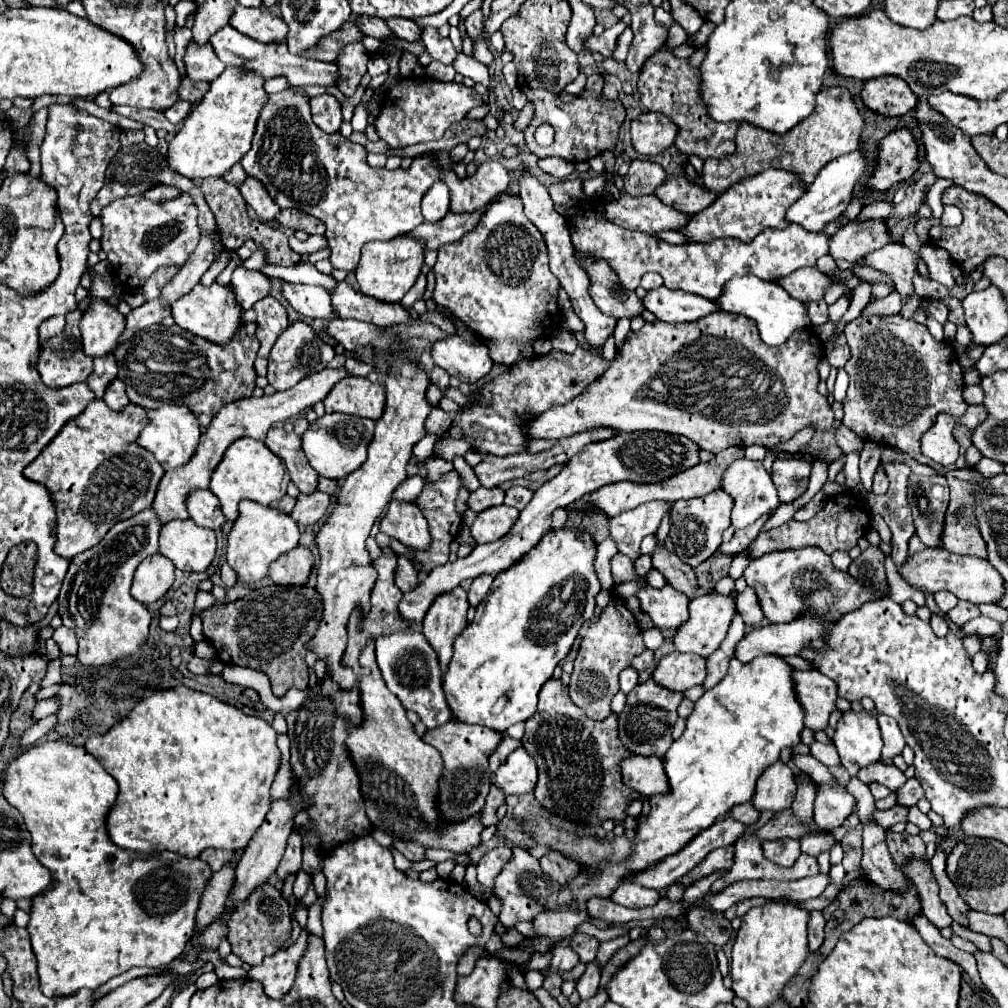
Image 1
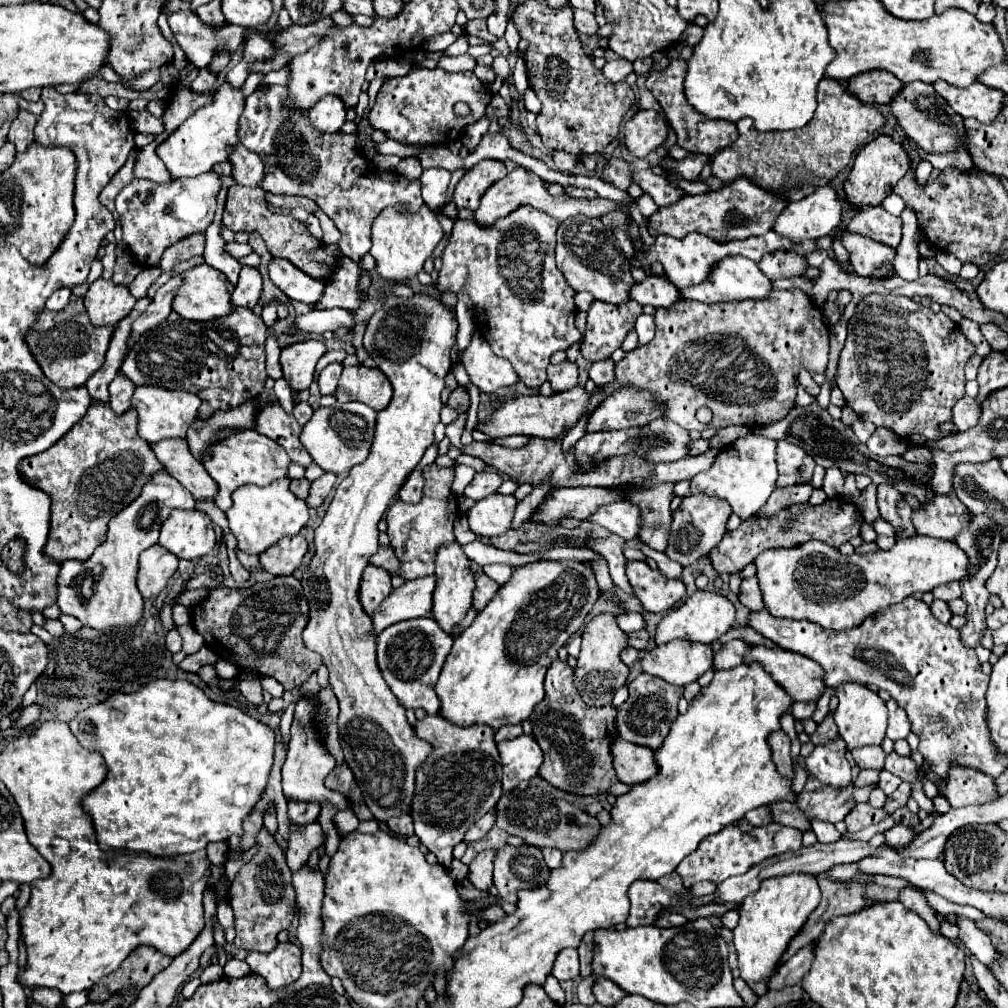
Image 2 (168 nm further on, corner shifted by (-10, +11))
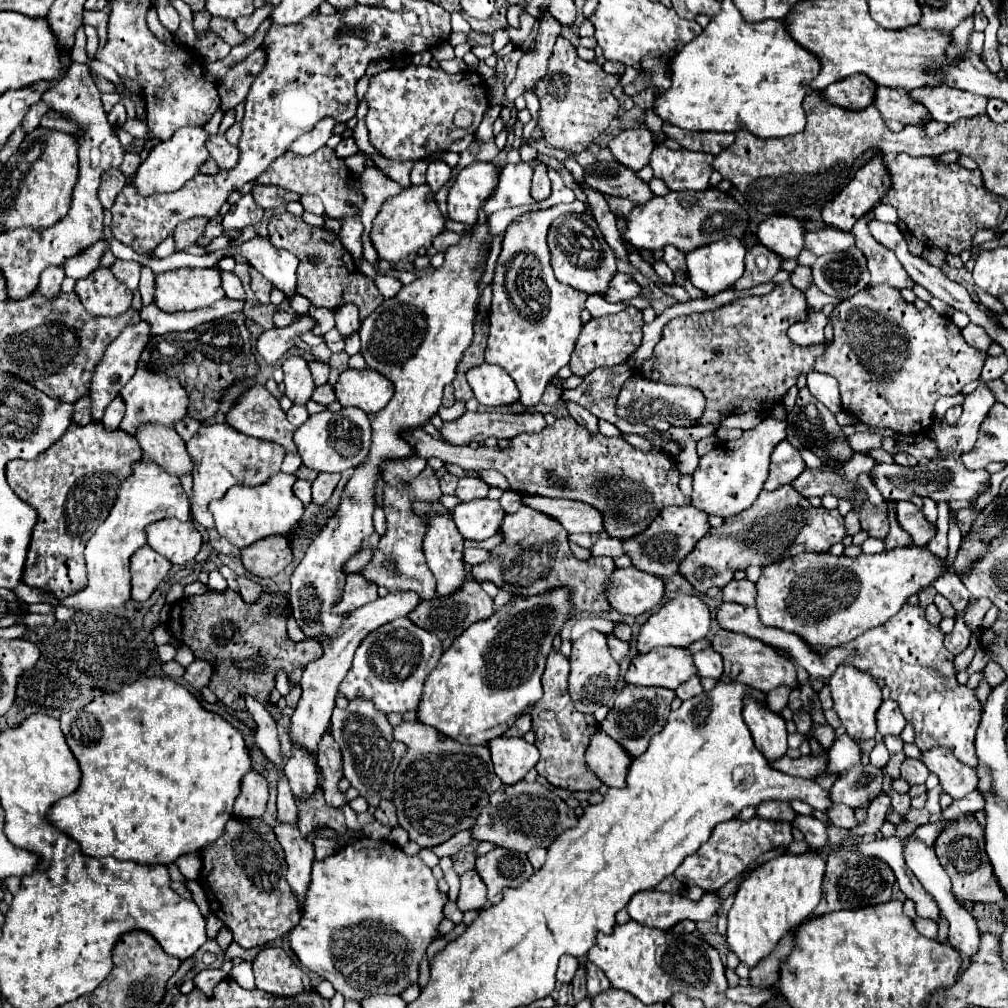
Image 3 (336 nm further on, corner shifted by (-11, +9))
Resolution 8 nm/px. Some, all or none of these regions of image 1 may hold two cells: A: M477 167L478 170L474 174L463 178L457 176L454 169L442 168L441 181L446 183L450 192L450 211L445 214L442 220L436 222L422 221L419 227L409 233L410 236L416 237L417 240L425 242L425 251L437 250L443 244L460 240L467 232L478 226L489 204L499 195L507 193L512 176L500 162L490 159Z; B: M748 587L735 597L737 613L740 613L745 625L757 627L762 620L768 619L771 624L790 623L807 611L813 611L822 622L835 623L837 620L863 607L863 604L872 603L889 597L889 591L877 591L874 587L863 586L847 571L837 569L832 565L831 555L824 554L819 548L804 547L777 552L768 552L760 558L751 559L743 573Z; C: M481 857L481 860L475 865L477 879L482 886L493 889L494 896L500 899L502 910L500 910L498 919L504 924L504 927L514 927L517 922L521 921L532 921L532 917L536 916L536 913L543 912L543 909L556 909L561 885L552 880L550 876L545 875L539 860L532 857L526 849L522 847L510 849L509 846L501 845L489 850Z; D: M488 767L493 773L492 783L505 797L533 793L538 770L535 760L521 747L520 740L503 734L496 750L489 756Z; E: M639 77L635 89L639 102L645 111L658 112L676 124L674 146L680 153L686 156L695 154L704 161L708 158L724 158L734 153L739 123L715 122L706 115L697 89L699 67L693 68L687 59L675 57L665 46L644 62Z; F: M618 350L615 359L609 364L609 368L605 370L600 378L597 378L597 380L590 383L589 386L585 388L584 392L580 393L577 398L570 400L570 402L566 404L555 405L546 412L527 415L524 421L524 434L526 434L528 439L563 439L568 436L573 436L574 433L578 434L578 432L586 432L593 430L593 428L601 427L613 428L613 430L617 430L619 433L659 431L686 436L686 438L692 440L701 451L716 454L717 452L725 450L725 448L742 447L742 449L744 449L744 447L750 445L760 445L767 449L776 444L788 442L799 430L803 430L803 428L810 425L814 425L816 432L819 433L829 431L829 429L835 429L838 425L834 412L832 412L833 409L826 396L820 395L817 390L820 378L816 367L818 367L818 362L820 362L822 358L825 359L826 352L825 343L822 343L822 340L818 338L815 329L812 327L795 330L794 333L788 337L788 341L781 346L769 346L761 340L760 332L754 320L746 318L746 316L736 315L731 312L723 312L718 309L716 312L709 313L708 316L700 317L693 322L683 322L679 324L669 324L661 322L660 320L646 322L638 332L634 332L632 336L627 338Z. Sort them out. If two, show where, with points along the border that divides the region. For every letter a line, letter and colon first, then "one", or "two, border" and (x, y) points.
A: two, border (487, 206), (483, 205), (469, 212), (450, 211)
B: two, border (748, 587), (755, 594), (765, 618)
C: two, border (512, 849), (511, 855), (492, 880), (493, 888)
D: two, border (520, 747), (516, 747), (503, 760), (495, 769), (495, 773)
E: one
F: one

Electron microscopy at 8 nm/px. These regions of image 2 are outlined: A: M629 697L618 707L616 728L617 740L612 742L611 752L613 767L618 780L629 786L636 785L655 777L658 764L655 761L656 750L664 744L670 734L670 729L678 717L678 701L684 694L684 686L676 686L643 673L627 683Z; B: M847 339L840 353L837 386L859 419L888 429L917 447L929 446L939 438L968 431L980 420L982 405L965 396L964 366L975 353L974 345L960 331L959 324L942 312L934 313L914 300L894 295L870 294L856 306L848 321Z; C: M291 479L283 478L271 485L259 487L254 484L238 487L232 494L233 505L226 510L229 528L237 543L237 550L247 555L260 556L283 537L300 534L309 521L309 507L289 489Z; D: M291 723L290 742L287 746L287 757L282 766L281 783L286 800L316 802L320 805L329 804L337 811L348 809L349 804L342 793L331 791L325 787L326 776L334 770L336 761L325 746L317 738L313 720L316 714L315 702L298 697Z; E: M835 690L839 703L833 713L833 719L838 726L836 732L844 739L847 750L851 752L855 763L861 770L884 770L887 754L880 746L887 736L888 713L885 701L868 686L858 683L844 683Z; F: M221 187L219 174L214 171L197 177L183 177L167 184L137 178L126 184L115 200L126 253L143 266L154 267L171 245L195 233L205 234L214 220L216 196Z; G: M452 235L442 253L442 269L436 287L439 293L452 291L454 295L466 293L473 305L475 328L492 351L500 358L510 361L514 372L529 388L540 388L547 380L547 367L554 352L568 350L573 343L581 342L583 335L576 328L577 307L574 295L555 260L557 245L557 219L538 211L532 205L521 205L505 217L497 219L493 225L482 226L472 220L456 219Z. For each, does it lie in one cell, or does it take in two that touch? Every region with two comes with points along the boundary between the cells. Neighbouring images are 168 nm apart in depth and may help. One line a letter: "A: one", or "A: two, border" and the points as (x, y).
A: two, border (619, 738), (637, 744), (655, 750)
B: two, border (964, 396), (952, 406), (950, 414), (950, 419), (959, 431)
C: one
D: one
E: two, border (879, 746), (871, 744), (855, 748), (851, 752)
F: one
G: one

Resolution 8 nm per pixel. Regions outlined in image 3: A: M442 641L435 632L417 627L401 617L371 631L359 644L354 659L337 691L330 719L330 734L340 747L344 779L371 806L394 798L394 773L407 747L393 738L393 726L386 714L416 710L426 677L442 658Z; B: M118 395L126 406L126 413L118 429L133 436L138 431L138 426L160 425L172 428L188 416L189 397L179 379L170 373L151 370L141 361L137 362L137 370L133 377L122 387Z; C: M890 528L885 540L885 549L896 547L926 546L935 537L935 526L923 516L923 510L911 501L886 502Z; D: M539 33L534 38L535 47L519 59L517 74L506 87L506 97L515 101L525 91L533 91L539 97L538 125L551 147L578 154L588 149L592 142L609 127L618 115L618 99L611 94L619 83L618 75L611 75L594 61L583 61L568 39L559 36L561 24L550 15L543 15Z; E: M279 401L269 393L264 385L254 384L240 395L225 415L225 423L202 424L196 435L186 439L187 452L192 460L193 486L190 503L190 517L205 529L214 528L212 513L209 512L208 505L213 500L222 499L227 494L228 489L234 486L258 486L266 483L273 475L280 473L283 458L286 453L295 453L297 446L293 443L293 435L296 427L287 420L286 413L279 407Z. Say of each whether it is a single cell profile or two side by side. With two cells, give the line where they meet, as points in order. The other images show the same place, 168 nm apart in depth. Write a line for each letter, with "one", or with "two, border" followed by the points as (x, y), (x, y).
A: two, border (337, 697), (341, 695), (348, 699), (362, 698), (369, 700), (377, 710), (385, 714)
B: one
C: two, border (896, 504), (893, 509), (896, 522), (910, 537), (912, 543)
D: two, border (558, 35), (548, 58), (547, 72), (535, 84), (536, 92)
E: two, border (225, 422), (250, 436), (273, 440), (280, 444), (286, 452)

